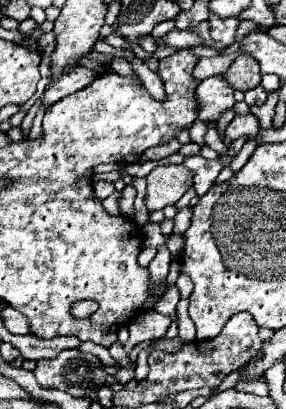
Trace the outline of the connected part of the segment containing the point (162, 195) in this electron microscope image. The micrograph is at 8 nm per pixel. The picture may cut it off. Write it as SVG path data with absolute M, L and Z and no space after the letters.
M155 166L147 176L145 206L149 212L175 204L193 186L193 174L183 166Z

